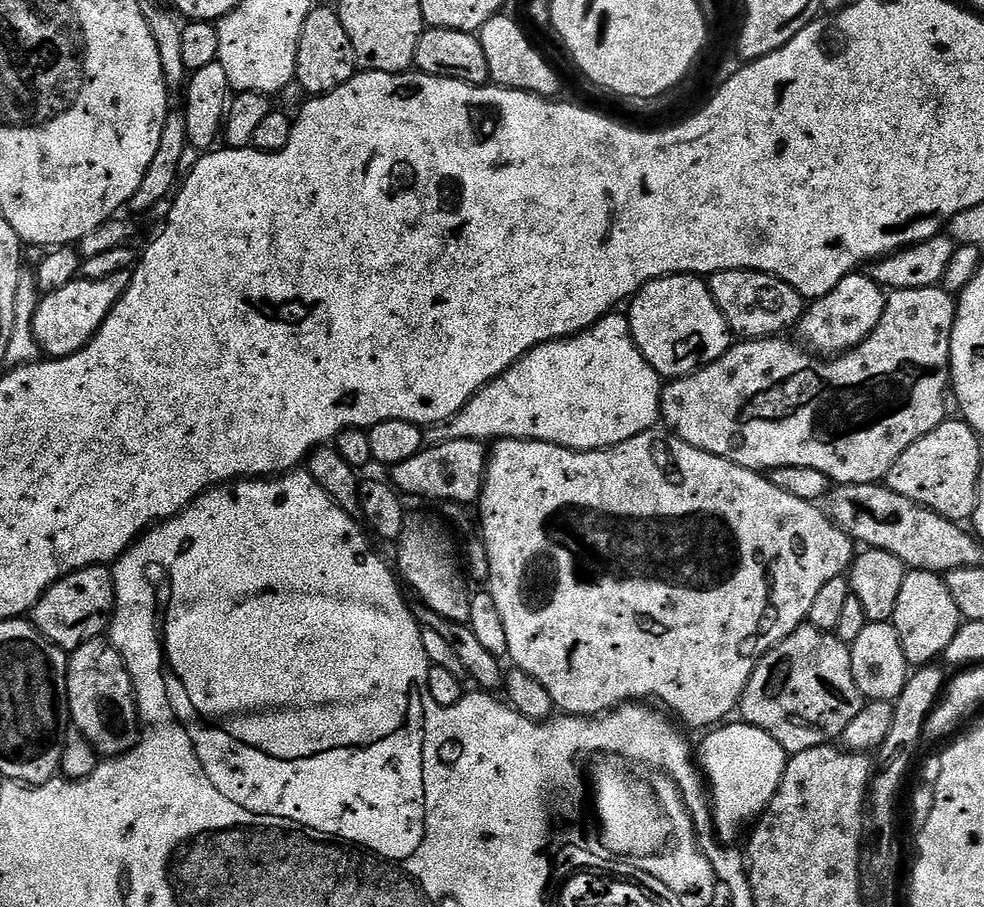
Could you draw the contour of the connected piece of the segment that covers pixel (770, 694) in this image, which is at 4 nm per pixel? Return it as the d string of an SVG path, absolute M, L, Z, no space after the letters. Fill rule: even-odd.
M805 622L798 630L794 630L794 634L772 647L758 662L740 699L738 716L743 723L758 730L766 730L766 734L770 734L770 738L774 738L774 742L778 742L785 752L795 754L839 741L846 726L854 722L854 717L864 709L865 703L866 697L862 690L858 690L858 682L854 682L851 647L843 644L833 633L820 632Z

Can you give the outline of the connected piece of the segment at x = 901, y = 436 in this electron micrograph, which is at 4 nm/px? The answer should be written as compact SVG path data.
M943 286L919 288L918 290L895 290L887 297L884 313L878 326L857 348L835 358L821 358L805 350L795 339L765 338L763 340L744 340L729 347L722 358L710 362L706 367L692 372L688 376L677 376L663 385L660 394L661 421L680 440L698 450L706 450L718 458L726 458L743 468L753 468L755 472L767 473L773 468L801 468L810 466L810 470L822 470L833 485L841 484L878 484L887 477L890 466L898 462L906 446L914 446L918 438L930 434L944 419L950 404L950 369L952 367L952 331L956 321L957 297Z

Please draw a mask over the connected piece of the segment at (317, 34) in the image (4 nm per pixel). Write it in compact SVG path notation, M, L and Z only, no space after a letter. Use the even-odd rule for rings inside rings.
M313 7L312 13L302 22L302 38L298 42L298 62L295 83L299 84L309 97L325 96L338 90L355 78L358 71L354 46L342 27L342 18L335 7Z

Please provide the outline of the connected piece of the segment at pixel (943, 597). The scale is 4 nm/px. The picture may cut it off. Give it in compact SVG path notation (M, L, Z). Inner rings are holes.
M912 570L904 577L902 590L898 594L898 606L894 606L890 622L898 630L906 662L909 666L923 666L943 657L950 642L954 642L954 634L958 634L962 617L958 610L958 602L954 602L941 573Z

